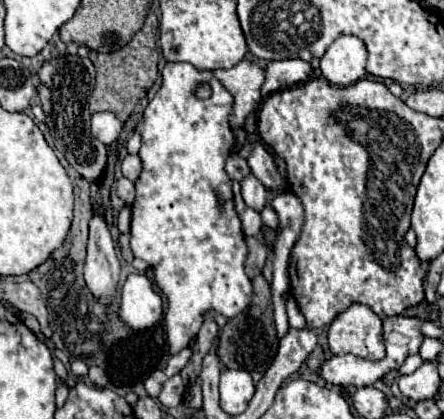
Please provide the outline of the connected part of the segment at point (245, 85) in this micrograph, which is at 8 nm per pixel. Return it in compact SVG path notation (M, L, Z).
M241 60L229 70L217 70L215 76L233 94L235 104L231 110L231 128L241 128L247 114L255 112L261 102L261 86L265 82L265 70L251 60Z

